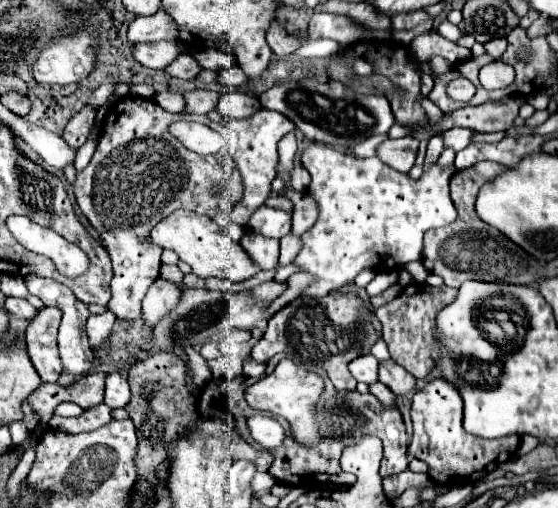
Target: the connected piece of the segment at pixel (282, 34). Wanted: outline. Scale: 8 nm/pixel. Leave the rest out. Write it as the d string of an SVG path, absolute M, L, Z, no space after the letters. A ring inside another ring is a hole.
M274 17L274 21L270 23L270 27L268 27L268 31L266 31L266 41L268 41L270 49L272 49L280 59L288 57L294 49L300 47L300 41L288 39L288 31L280 25L280 21L278 21L276 17Z

